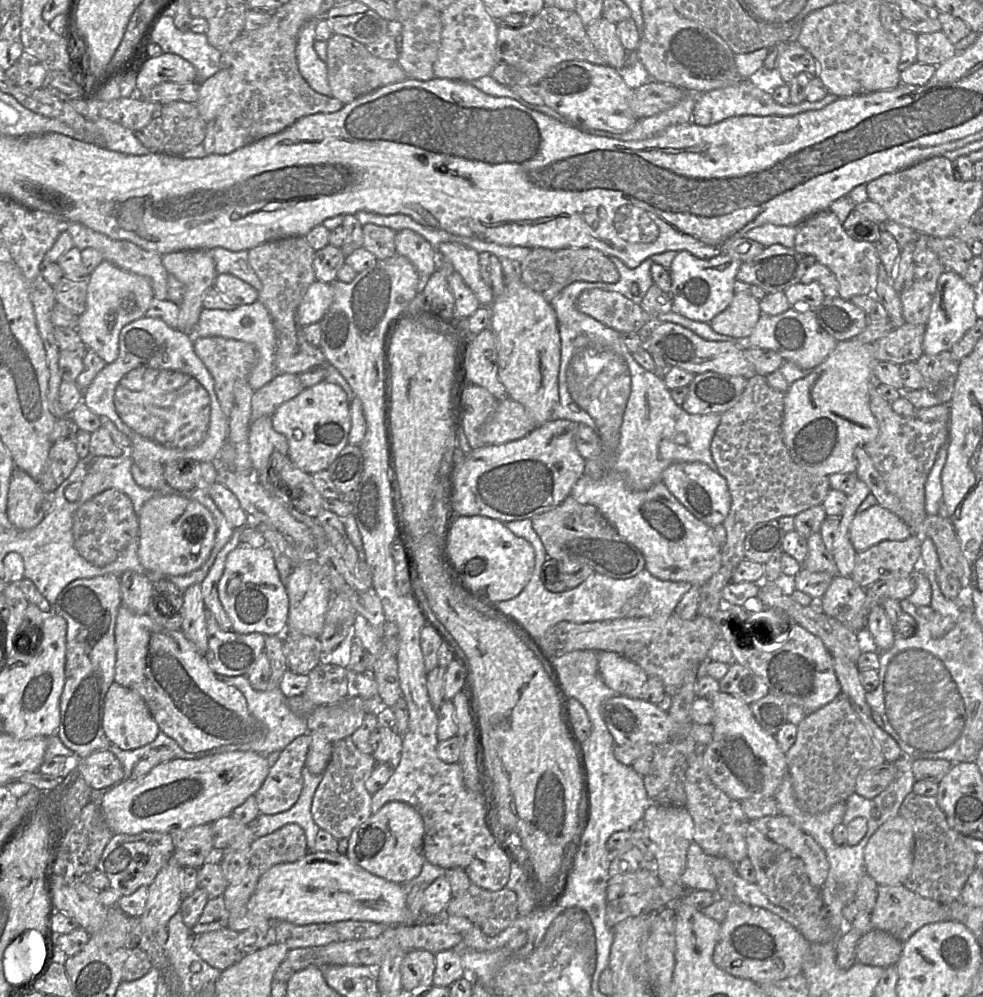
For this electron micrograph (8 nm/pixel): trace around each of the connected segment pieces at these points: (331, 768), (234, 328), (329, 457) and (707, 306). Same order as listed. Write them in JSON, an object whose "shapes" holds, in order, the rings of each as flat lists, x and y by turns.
{"shapes":[[[351,737,332,744,331,759,323,772,311,804,314,822,337,840,348,839,353,829,364,823,371,815,372,795,365,789,365,781,371,775,376,761,371,754,362,753]],[[259,301,235,307,232,310,201,310,199,321,193,330,194,337,222,337,246,342,252,345,258,361,251,370,247,382,253,390,258,390,279,375,275,365,276,335,271,316,266,307]],[[325,380,311,387,304,388,297,396,278,407,271,415,275,431,284,435,288,442,288,457,301,470,314,474,326,470,346,447,351,428,351,412,346,392,334,383]],[[687,251,678,252,669,269,673,310,691,320,709,323,731,303,736,274,742,263,724,253,700,259]]]}

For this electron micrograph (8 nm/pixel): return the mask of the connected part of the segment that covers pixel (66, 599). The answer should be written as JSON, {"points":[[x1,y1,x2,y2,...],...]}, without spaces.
{"points":[[109,574,71,582,58,595,53,606,53,612,67,623,65,684,59,704,58,737,80,759,96,751,109,751,111,745,102,727,102,717,106,693,115,680,115,626,121,601,120,577]]}

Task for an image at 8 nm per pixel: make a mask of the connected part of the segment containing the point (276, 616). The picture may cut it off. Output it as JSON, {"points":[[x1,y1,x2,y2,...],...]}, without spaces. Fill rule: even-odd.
{"points":[[267,544,262,548,239,545,228,554,218,583,218,596,233,631,277,636,285,633,289,611,288,595,276,568,273,551]]}

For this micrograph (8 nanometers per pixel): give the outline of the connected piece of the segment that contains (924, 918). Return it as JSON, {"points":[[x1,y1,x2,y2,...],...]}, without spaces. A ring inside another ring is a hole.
{"points":[[881,885,877,887,877,899,870,913,870,920,873,929,886,932,897,940,905,942,924,925,949,921,949,918,945,906,937,901,924,898,903,885]]}

